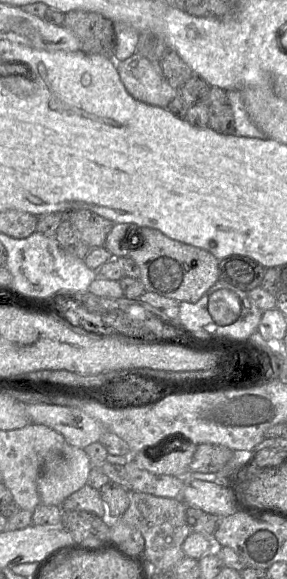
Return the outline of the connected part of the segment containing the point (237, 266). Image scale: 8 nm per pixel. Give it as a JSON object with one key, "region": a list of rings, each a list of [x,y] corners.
{"region":[[[231,255],[219,261],[219,280],[248,293],[261,286],[266,270],[249,257]]]}

